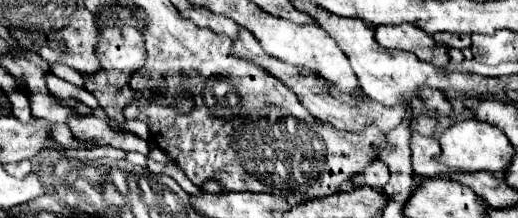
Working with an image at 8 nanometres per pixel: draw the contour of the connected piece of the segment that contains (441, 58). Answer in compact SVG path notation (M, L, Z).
M401 24L399 28L383 26L377 28L375 34L377 42L383 44L383 48L397 48L405 52L413 52L419 60L435 64L437 68L445 68L449 62L449 48L439 46L427 32L421 28L415 28L413 24Z

